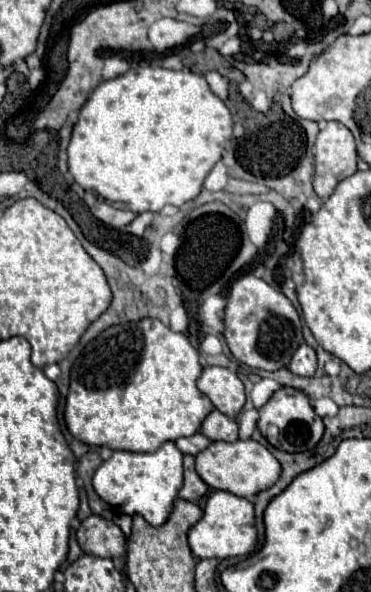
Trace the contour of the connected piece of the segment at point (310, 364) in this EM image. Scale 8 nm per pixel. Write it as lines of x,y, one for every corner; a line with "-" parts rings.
301,344
291,358
289,370
297,376
313,376
315,368
317,368
317,356
315,356
313,348
309,348
307,344

